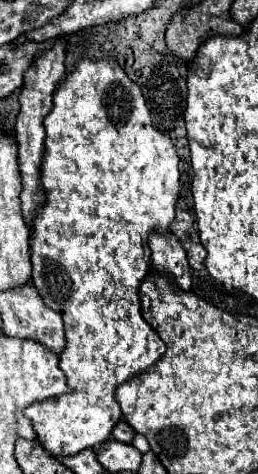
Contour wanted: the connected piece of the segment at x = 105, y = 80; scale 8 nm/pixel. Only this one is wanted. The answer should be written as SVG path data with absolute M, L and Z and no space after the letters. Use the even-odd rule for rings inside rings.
M106 57L102 61L80 61L74 69L72 75L68 75L58 89L54 91L54 107L52 113L48 113L48 117L44 119L44 127L46 127L46 153L42 159L42 187L46 191L46 205L38 211L38 217L34 221L34 233L30 239L30 253L32 253L32 281L34 287L38 289L42 301L46 307L58 311L64 319L64 329L66 329L66 349L60 355L60 369L66 375L66 383L72 389L66 395L54 397L54 399L46 399L40 401L36 405L30 405L24 409L24 415L32 421L34 431L38 433L38 441L40 445L54 457L70 457L76 455L84 449L94 449L100 447L102 443L106 443L112 437L114 427L120 423L122 419L122 411L114 399L114 391L116 385L126 383L128 379L146 373L148 369L152 369L160 357L166 351L164 341L158 337L158 333L142 319L140 315L140 301L138 301L138 291L140 291L140 279L144 279L150 273L150 247L148 247L148 235L150 233L170 233L170 225L174 223L176 217L176 201L180 197L180 159L178 153L174 149L174 145L170 143L170 139L166 135L162 135L160 131L154 129L152 125L152 117L150 111L146 107L146 101L142 99L142 93L138 89L136 83L130 81L130 77L120 69L120 65L116 63L116 59Z

